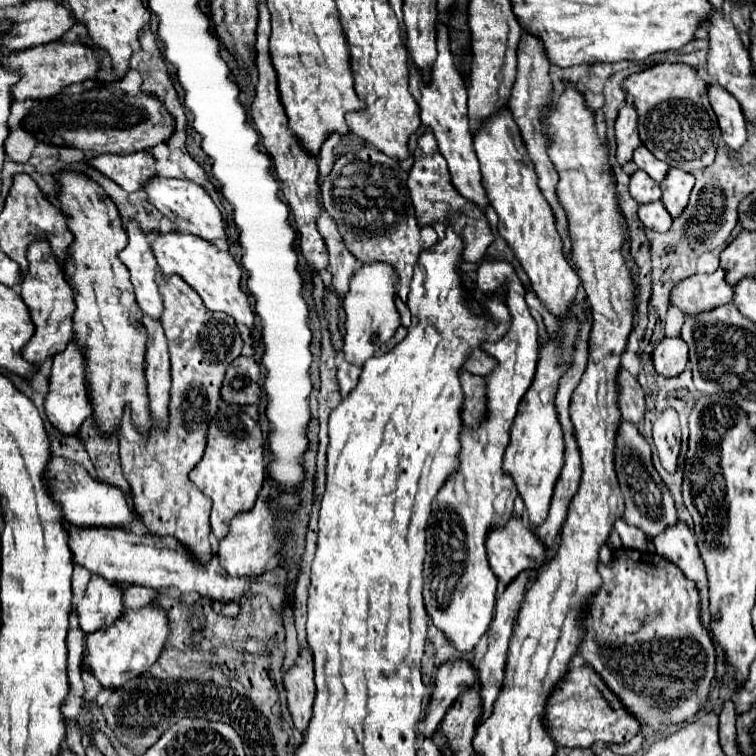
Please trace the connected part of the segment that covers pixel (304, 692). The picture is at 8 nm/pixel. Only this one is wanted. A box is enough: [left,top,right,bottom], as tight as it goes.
[283,648,315,732]

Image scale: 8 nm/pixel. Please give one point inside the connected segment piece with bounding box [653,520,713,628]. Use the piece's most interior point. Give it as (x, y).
(677, 542)

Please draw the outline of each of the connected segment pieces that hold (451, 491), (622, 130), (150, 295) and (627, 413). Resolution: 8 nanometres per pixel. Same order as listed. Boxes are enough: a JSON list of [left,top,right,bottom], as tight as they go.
[[425,262,537,654],[615,102,641,164],[119,220,161,318],[619,372,645,424]]

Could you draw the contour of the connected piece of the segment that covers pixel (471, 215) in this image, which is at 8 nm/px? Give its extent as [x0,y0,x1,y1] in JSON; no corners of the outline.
[407,128,495,262]

